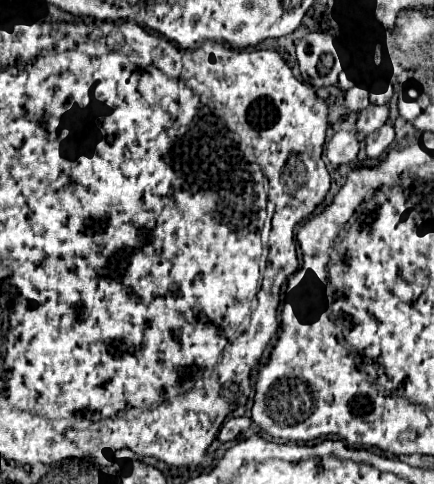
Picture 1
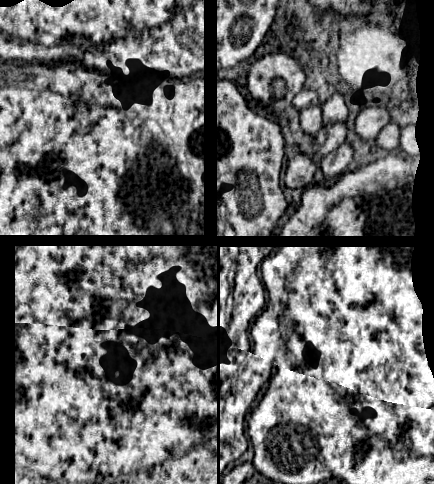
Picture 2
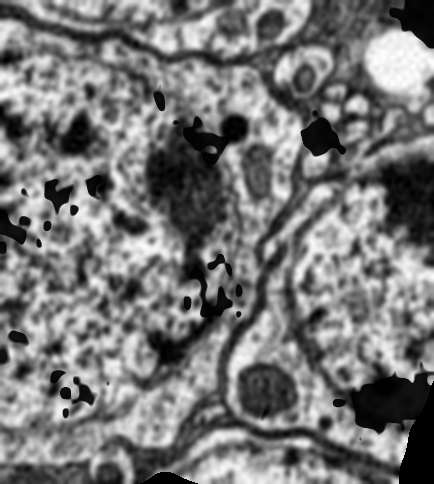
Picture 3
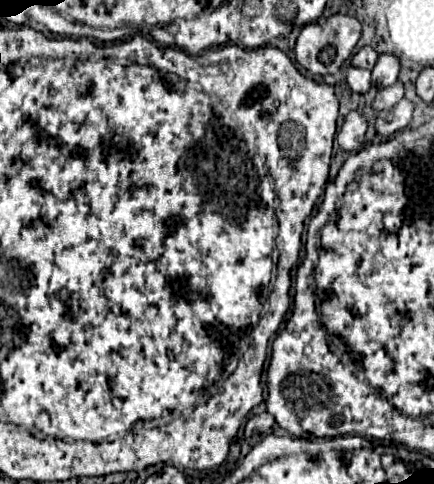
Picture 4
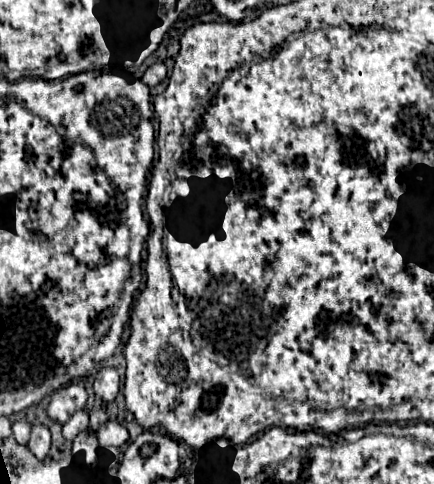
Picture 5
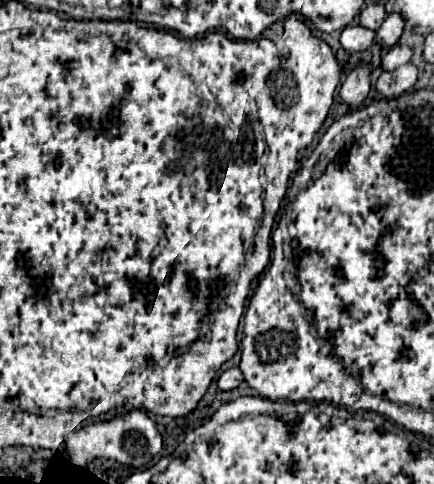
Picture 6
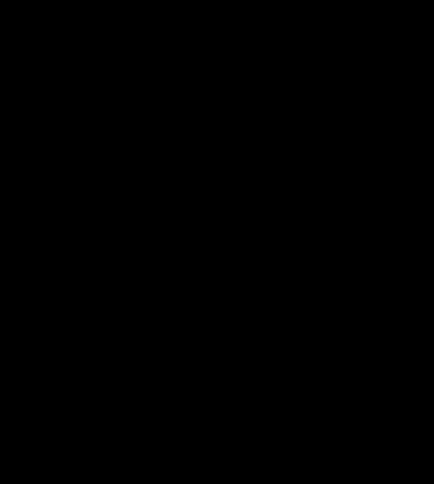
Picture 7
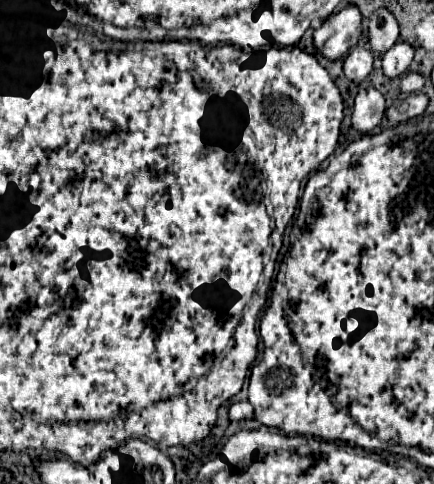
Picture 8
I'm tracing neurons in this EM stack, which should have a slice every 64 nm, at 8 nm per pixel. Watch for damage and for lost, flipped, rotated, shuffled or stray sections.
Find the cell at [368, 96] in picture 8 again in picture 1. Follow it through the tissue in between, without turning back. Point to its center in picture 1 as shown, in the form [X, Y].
[344, 148]

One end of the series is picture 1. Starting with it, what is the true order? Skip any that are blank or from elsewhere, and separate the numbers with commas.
1, 2, 3, 4, 5, 6, 8

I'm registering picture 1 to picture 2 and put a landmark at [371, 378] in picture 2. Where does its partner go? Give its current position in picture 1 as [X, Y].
[402, 344]

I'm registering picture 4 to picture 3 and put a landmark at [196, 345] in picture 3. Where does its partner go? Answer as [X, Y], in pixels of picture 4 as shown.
[235, 360]

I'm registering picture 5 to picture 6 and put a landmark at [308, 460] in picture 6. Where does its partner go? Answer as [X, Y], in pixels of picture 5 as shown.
[60, 17]

